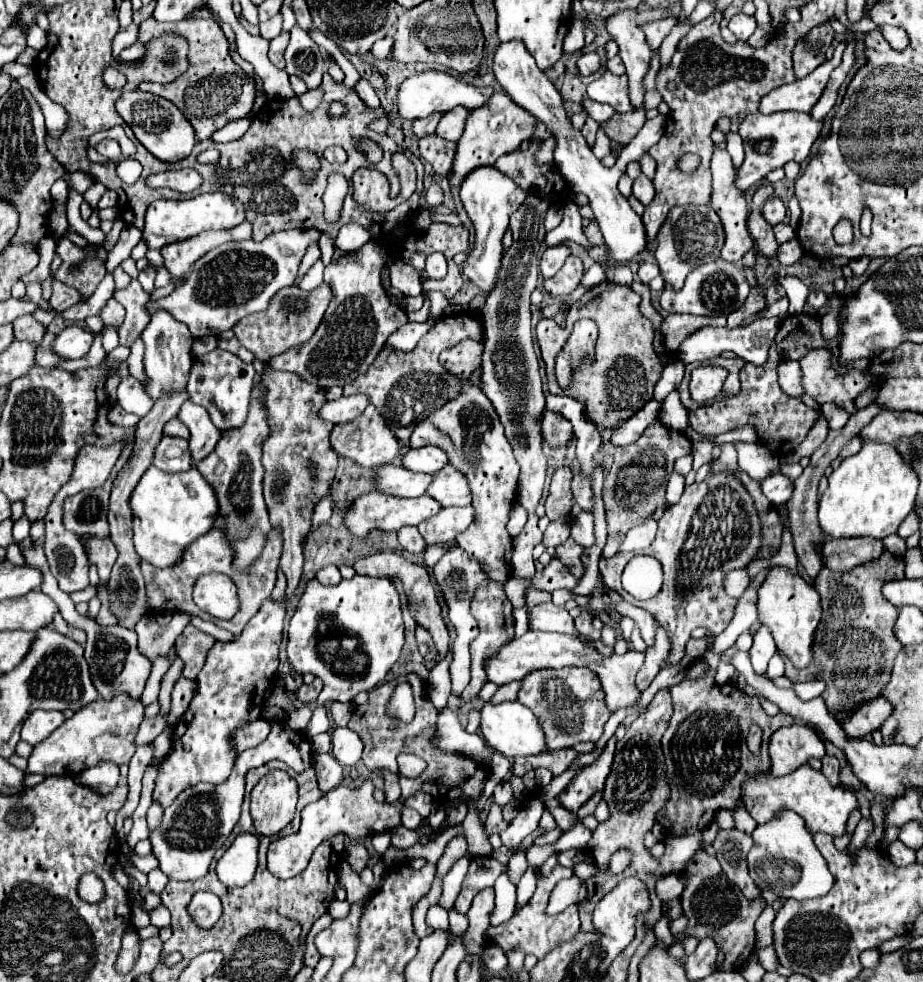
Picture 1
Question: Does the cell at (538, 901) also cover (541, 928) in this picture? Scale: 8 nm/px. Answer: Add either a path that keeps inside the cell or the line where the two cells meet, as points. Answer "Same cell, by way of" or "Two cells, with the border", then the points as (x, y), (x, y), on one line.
Same cell, by way of (532, 918)

